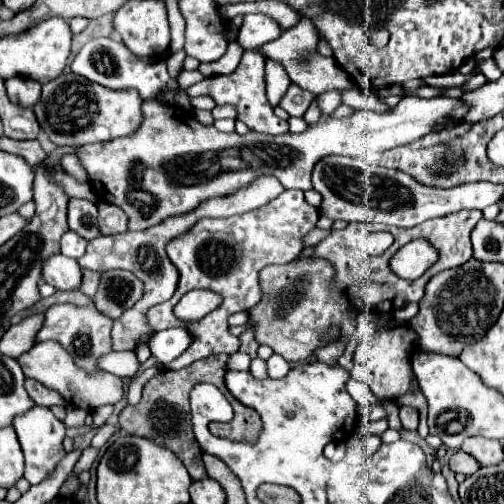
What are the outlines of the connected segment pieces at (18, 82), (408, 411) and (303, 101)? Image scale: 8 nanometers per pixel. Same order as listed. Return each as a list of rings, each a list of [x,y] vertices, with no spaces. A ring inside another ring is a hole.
[[[15,77],[11,81],[5,81],[5,87],[11,103],[21,107],[33,107],[41,97],[41,83],[27,81],[25,77]]]
[[[401,407],[399,409],[399,417],[401,417],[401,425],[405,429],[411,429],[411,431],[417,429],[417,423],[419,423],[417,409],[413,409],[413,407]]]
[[[289,85],[287,93],[283,95],[283,99],[281,99],[279,105],[281,105],[289,115],[301,117],[301,115],[307,111],[307,107],[309,107],[311,101],[313,101],[313,93],[301,89],[299,85]]]

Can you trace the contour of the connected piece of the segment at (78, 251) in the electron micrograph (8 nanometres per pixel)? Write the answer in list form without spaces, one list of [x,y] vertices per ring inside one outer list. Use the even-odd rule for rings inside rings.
[[[71,229],[61,237],[61,253],[69,255],[69,257],[81,257],[85,253],[85,245],[87,245],[87,241]]]

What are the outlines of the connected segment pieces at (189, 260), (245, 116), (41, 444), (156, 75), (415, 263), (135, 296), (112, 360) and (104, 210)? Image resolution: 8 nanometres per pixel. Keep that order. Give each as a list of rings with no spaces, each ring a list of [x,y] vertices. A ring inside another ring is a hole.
[[[283,191],[269,205],[255,211],[233,215],[227,219],[201,219],[187,233],[167,243],[167,255],[179,271],[179,285],[175,295],[161,305],[155,305],[147,311],[147,325],[151,331],[163,331],[169,327],[185,327],[191,333],[191,345],[183,355],[173,359],[167,369],[183,369],[197,359],[217,355],[217,353],[235,353],[239,349],[239,339],[229,335],[227,319],[237,311],[247,311],[261,299],[259,271],[271,263],[287,263],[299,257],[303,251],[303,239],[309,231],[315,229],[319,211],[311,207],[303,191]],[[191,289],[209,289],[223,297],[221,305],[205,315],[201,321],[185,323],[173,317],[173,305]]]
[[[245,51],[241,57],[239,67],[223,77],[223,83],[219,83],[219,77],[207,77],[189,89],[185,89],[189,99],[199,97],[199,95],[209,95],[217,105],[233,105],[237,109],[237,119],[243,121],[251,131],[257,133],[269,133],[269,135],[283,135],[289,131],[289,123],[279,119],[273,113],[271,103],[267,101],[265,93],[265,57],[259,51]]]
[[[35,405],[35,409],[31,409],[31,413],[25,413],[25,415],[15,417],[13,427],[15,427],[15,433],[19,437],[21,449],[25,453],[25,479],[31,485],[39,485],[41,481],[45,481],[57,469],[59,461],[67,455],[67,451],[63,449],[65,425],[63,425],[63,421],[59,421],[51,413],[51,409]]]
[[[97,37],[91,39],[83,49],[77,53],[77,57],[71,63],[71,71],[77,75],[83,75],[89,81],[95,81],[109,89],[137,89],[145,101],[155,99],[155,95],[163,89],[177,87],[177,81],[173,81],[167,73],[165,63],[145,63],[139,57],[135,57],[123,41],[111,39],[111,37]]]
[[[425,239],[411,241],[391,258],[390,268],[405,279],[421,277],[438,259],[437,250]]]
[[[113,269],[101,273],[101,283],[95,293],[95,307],[111,317],[119,319],[127,309],[131,309],[143,297],[143,281],[131,271]]]
[[[111,351],[103,357],[99,365],[107,373],[113,373],[119,377],[133,377],[141,363],[133,351]]]
[[[99,203],[99,231],[101,235],[115,235],[115,233],[123,233],[127,231],[127,215],[111,205],[111,203]]]

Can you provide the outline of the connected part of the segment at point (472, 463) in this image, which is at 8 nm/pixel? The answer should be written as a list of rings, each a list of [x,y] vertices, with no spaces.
[[[455,453],[451,455],[449,459],[449,467],[455,471],[455,473],[465,473],[465,475],[471,475],[473,471],[479,469],[479,463],[475,459],[471,459],[467,453]]]

